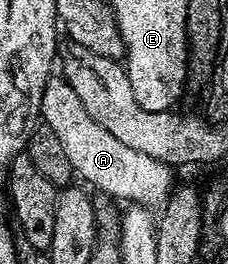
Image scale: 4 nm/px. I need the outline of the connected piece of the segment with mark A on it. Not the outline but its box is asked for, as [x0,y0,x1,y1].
[38,77,172,208]

